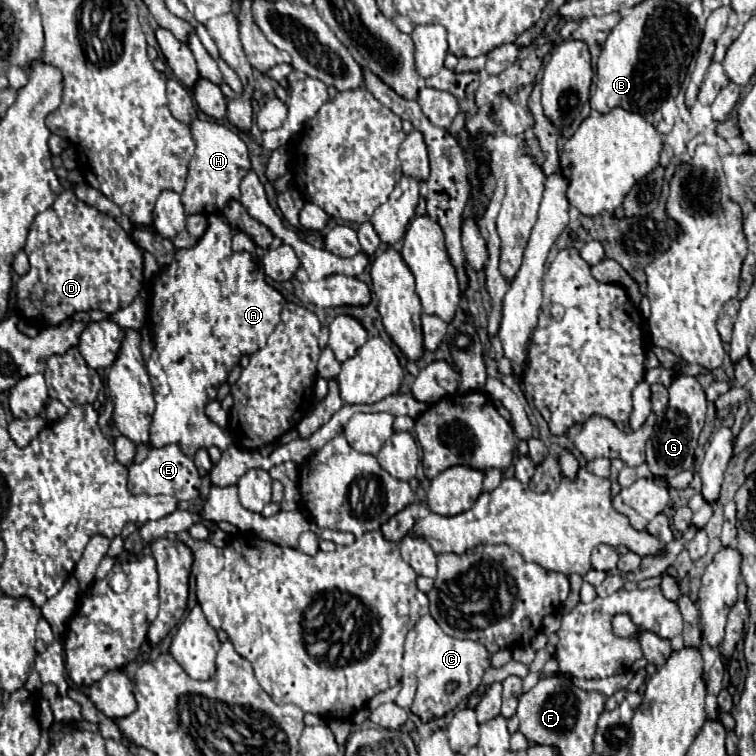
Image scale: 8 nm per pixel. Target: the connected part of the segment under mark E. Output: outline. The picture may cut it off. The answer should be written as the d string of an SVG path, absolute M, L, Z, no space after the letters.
M166 445L166 447L160 447L160 449L152 447L148 455L150 457L146 457L140 465L132 463L128 467L128 471L130 471L128 491L132 495L140 495L140 493L158 495L158 493L164 493L164 495L176 497L178 501L190 501L190 499L196 499L200 495L202 477L198 473L194 461L178 445Z

